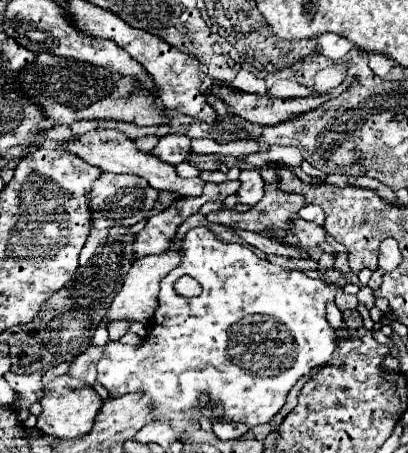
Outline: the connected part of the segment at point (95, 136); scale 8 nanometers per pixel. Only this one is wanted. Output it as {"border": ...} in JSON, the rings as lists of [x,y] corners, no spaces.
{"border":[[[94,129],[94,131],[88,131],[84,135],[76,135],[72,139],[64,139],[62,145],[82,157],[86,163],[94,165],[94,167],[100,167],[102,171],[108,171],[108,173],[128,173],[128,175],[138,175],[138,177],[144,177],[154,189],[158,191],[170,191],[178,197],[198,197],[202,195],[202,189],[204,189],[204,181],[200,177],[194,177],[194,179],[182,179],[176,175],[176,169],[164,161],[160,161],[154,153],[144,153],[140,149],[136,149],[134,141],[124,135],[122,131],[118,129]]]}

